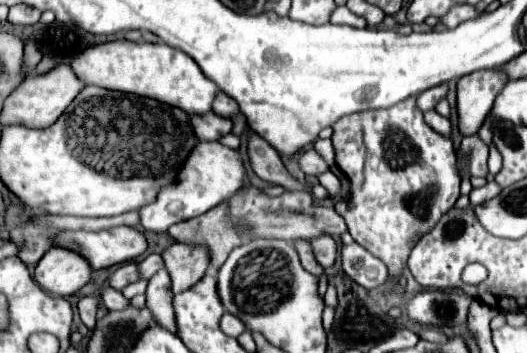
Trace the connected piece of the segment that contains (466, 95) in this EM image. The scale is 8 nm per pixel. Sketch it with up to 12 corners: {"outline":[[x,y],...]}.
{"outline":[[500,69],[458,81],[458,129],[478,133],[506,83]]}

